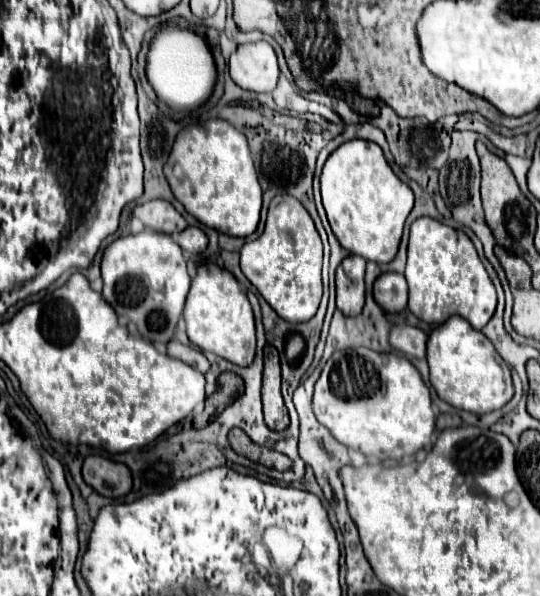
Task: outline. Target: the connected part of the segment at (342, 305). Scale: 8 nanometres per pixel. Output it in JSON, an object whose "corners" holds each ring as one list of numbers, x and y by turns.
{"corners":[[349,255,335,273,337,285,337,309,347,317,357,317,365,305,365,261,363,257]]}

